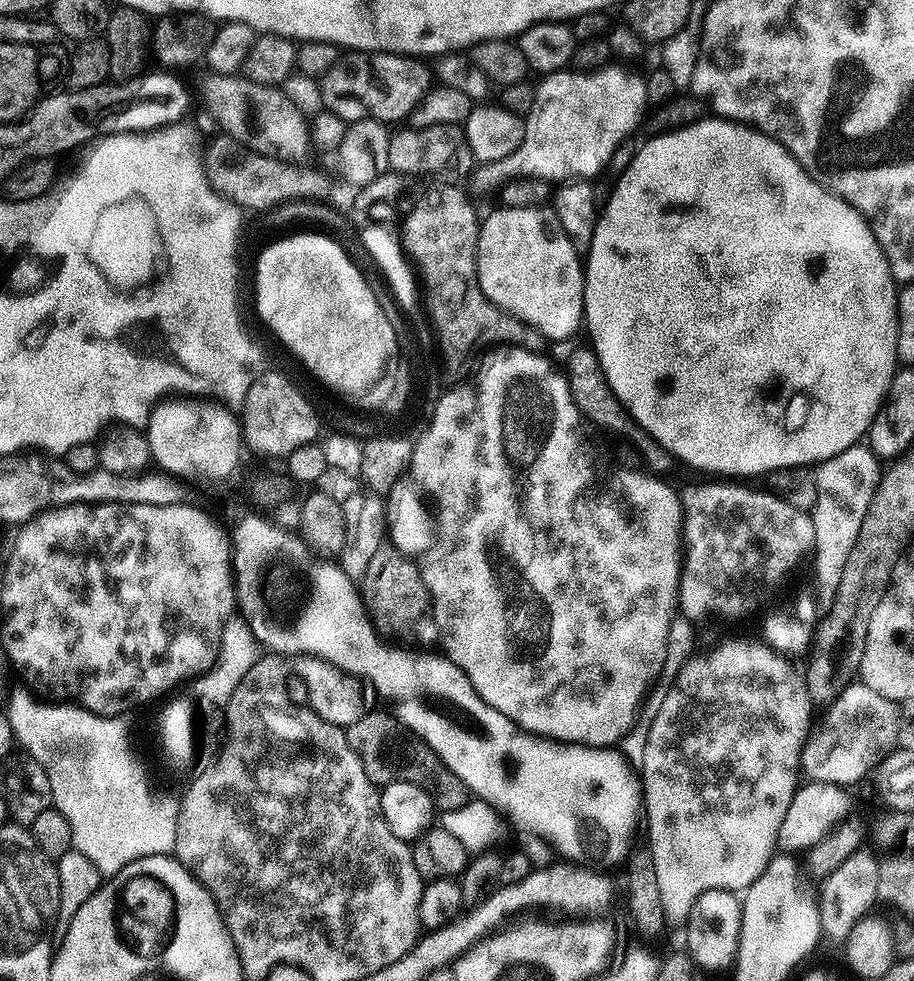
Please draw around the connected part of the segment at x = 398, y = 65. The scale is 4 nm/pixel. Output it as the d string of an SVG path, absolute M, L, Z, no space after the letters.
M353 52L341 55L336 65L319 81L320 100L327 111L345 122L411 117L416 103L433 87L429 65L420 58L395 56L393 52Z

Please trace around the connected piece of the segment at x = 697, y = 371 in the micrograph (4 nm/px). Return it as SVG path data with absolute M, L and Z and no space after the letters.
M705 118L696 124L686 126L682 130L661 132L653 135L652 140L637 147L634 158L626 170L615 177L611 185L610 202L602 214L596 217L594 238L590 242L584 264L584 322L583 327L588 328L588 336L592 339L591 351L598 358L610 388L622 402L628 415L636 422L636 427L644 429L649 436L653 436L662 447L666 449L669 457L681 460L692 468L701 468L704 472L721 472L724 478L748 478L744 476L760 476L772 473L784 467L815 466L824 460L834 458L834 454L842 454L850 446L861 443L867 437L868 427L878 410L884 405L884 395L898 371L896 359L896 343L898 342L898 326L896 325L896 294L898 281L893 278L890 266L886 262L886 254L882 254L882 246L874 238L870 226L859 212L853 210L841 196L836 196L823 188L807 170L799 164L786 149L774 138L749 128L747 124L738 124L735 120L722 120L719 118Z

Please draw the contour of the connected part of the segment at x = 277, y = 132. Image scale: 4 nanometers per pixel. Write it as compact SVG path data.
M211 70L205 73L200 80L200 100L223 135L260 155L287 161L305 159L310 152L310 120L283 92L283 87L252 82L243 74L223 76Z

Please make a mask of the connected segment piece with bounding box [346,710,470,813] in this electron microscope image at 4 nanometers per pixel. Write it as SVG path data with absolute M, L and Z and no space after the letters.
M365 711L358 722L347 725L348 740L354 746L366 774L377 786L390 782L414 782L432 795L441 813L459 810L470 801L467 785L454 770L445 766L442 758L430 745L418 736L413 736L391 711Z

